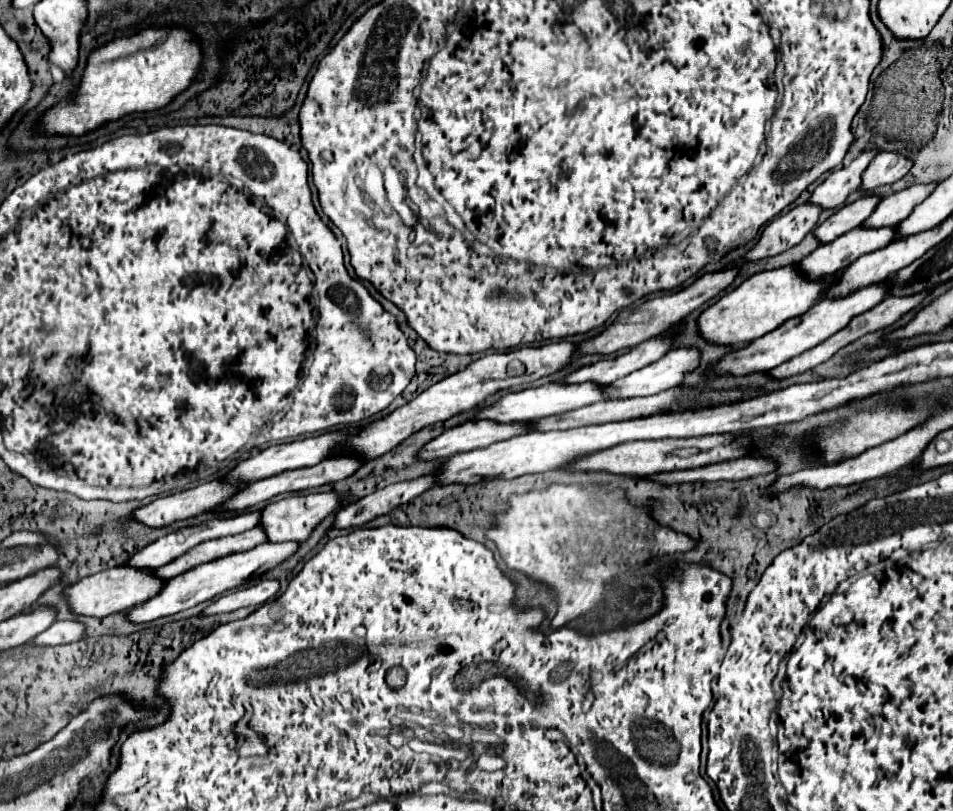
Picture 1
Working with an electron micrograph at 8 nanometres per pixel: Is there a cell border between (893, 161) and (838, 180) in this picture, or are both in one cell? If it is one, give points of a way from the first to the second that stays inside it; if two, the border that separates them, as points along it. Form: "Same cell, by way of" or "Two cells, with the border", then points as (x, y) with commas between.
Two cells, with the border (859, 190), (860, 186), (862, 185), (862, 174), (870, 165), (870, 162), (872, 162), (872, 160), (881, 151)

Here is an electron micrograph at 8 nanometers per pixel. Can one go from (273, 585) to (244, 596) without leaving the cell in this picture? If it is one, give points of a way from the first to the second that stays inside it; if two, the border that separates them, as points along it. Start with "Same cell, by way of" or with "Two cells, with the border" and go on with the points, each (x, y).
Same cell, by way of (271, 590)

